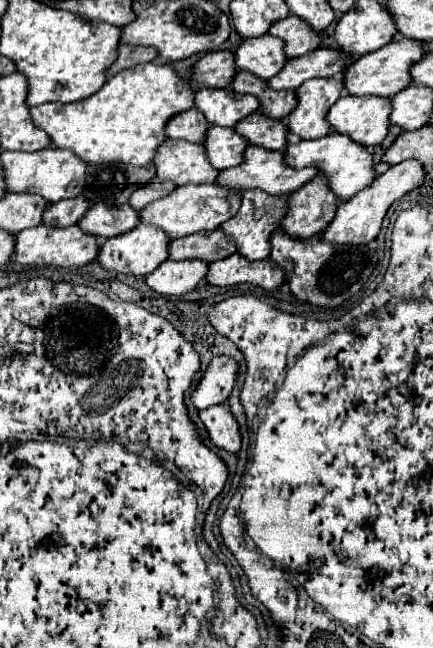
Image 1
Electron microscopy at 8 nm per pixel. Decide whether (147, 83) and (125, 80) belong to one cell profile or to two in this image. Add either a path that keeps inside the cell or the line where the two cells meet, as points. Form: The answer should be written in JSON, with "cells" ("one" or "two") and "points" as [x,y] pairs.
{"cells":"one","points":[[136,82]]}

